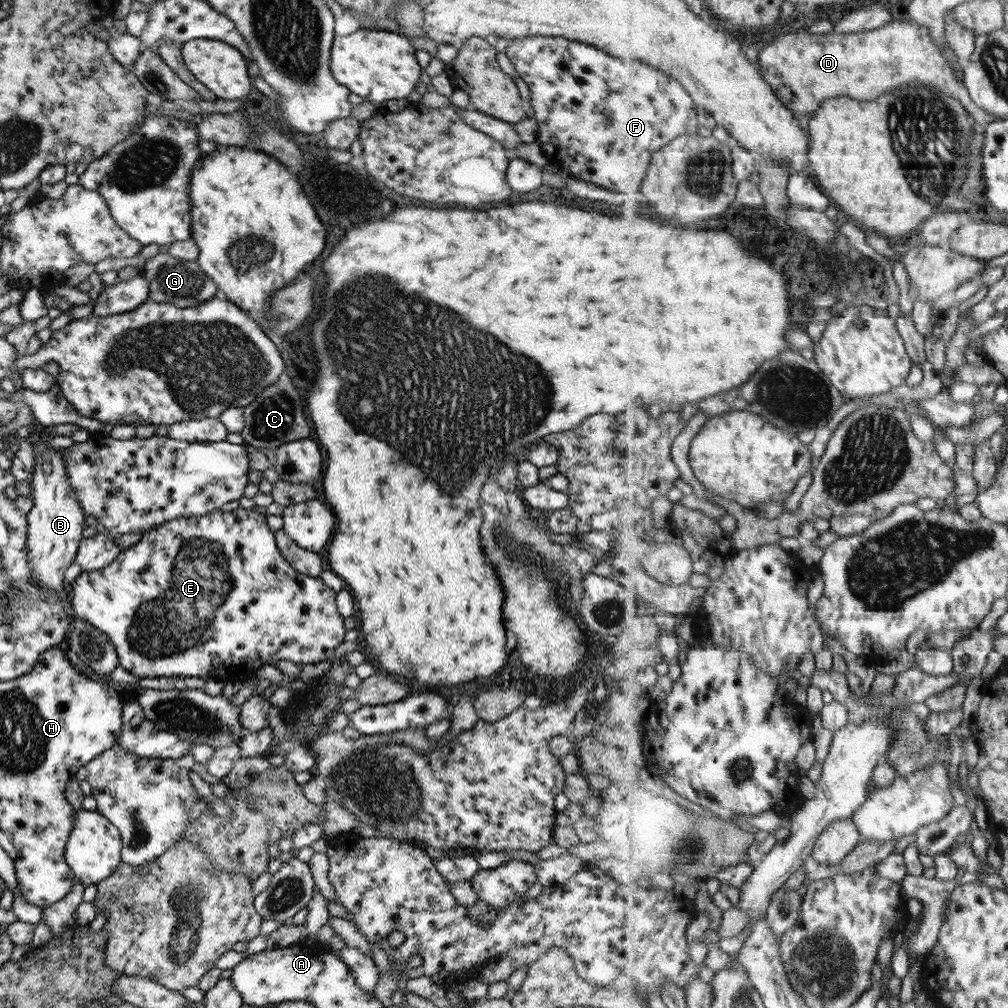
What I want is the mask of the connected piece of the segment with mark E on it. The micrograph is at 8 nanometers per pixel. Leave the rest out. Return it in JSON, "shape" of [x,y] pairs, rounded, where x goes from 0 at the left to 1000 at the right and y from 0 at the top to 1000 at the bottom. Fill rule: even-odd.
{"shape":[[[235,503],[230,508],[212,506],[201,512],[189,512],[189,514],[174,514],[168,518],[162,518],[160,522],[148,524],[140,534],[128,544],[120,545],[118,552],[112,558],[108,558],[100,565],[90,565],[76,570],[72,579],[67,581],[68,597],[67,606],[70,612],[83,615],[106,630],[116,649],[116,658],[122,665],[136,673],[164,672],[193,672],[204,675],[206,673],[218,674],[221,677],[241,677],[249,672],[257,663],[263,660],[271,660],[276,655],[293,658],[296,661],[312,659],[324,654],[329,654],[330,645],[340,636],[339,612],[333,604],[331,594],[333,587],[325,583],[316,573],[307,572],[294,567],[279,553],[273,541],[273,532],[269,529],[263,511],[252,508],[249,505]]]}

